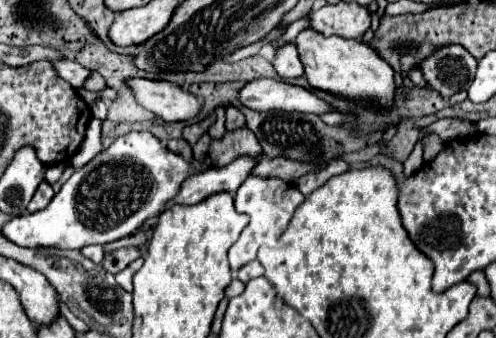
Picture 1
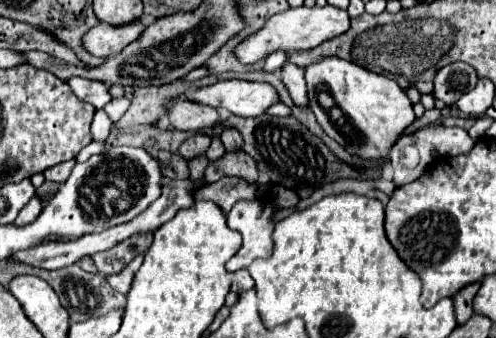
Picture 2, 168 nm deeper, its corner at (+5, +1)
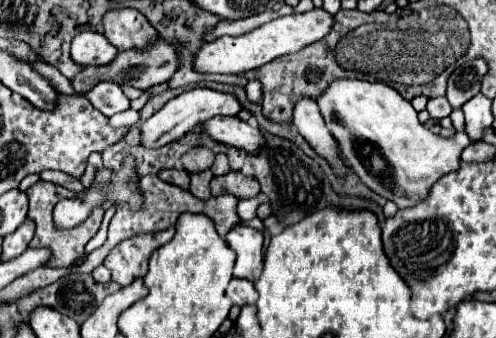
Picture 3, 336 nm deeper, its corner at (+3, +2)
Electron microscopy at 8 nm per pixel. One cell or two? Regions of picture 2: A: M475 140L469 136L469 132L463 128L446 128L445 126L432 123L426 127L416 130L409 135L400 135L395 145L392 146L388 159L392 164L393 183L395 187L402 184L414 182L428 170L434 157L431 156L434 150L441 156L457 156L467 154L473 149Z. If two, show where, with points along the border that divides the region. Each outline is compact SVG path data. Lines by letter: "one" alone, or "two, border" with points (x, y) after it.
A: one

